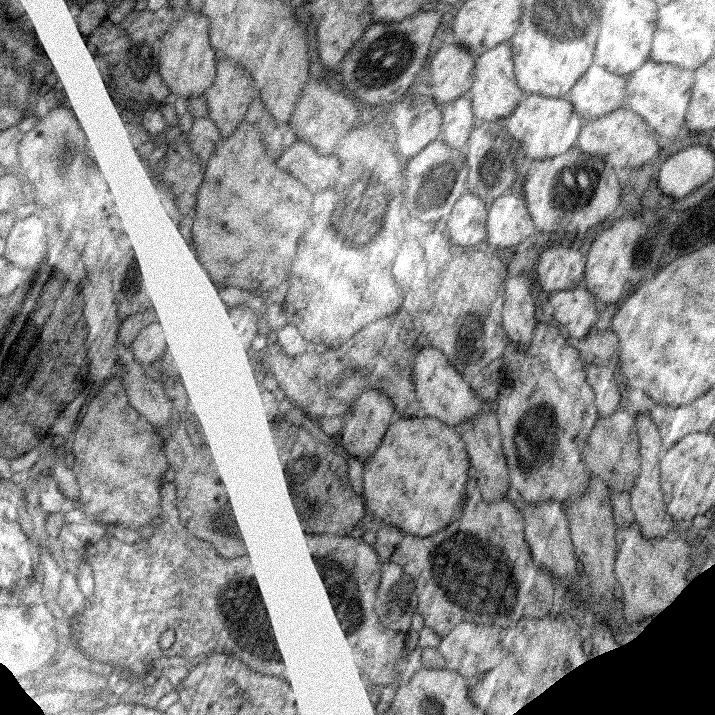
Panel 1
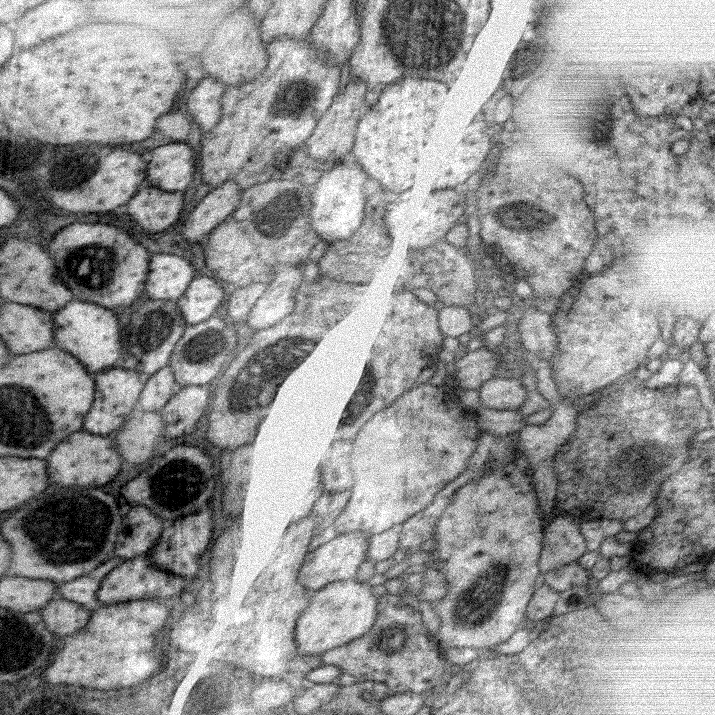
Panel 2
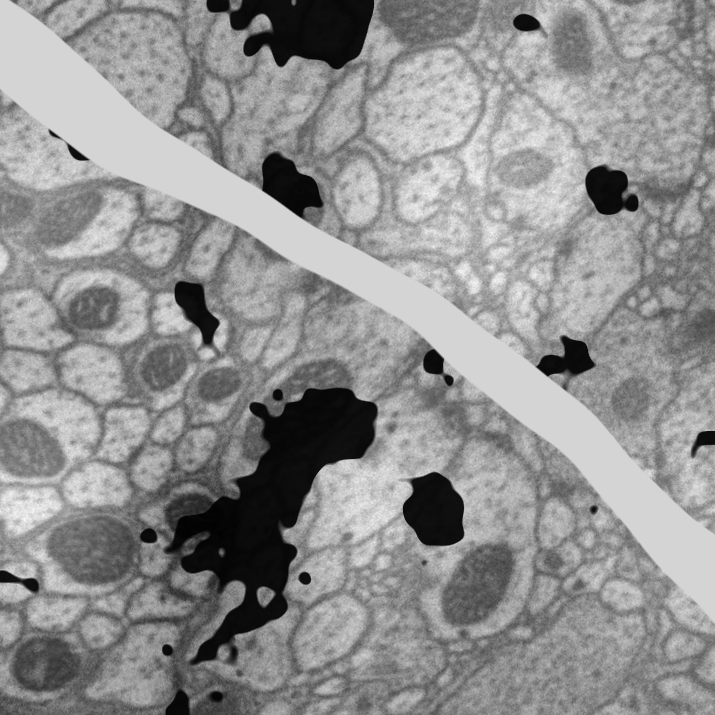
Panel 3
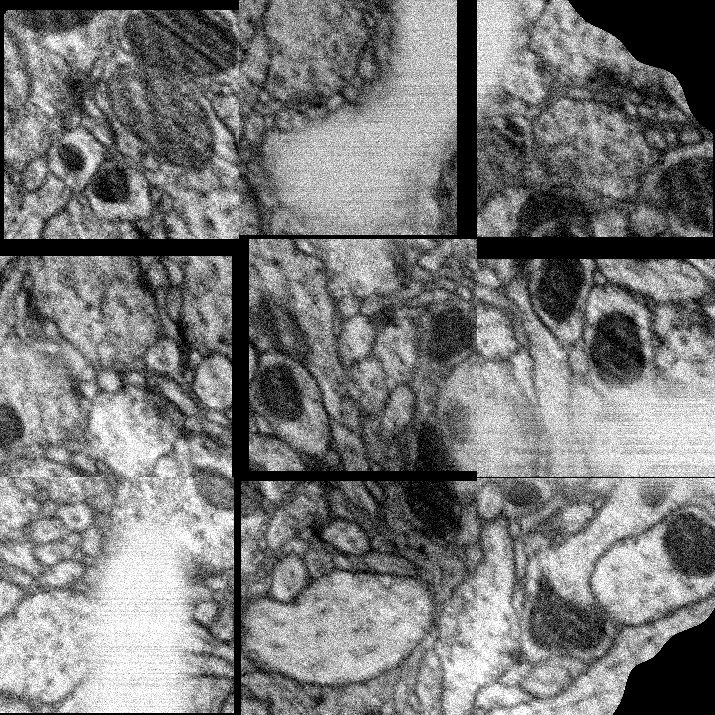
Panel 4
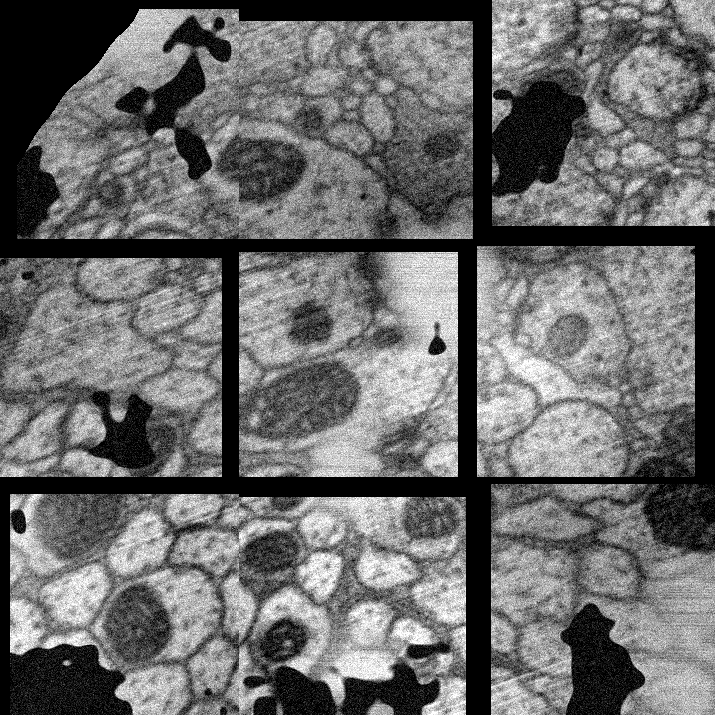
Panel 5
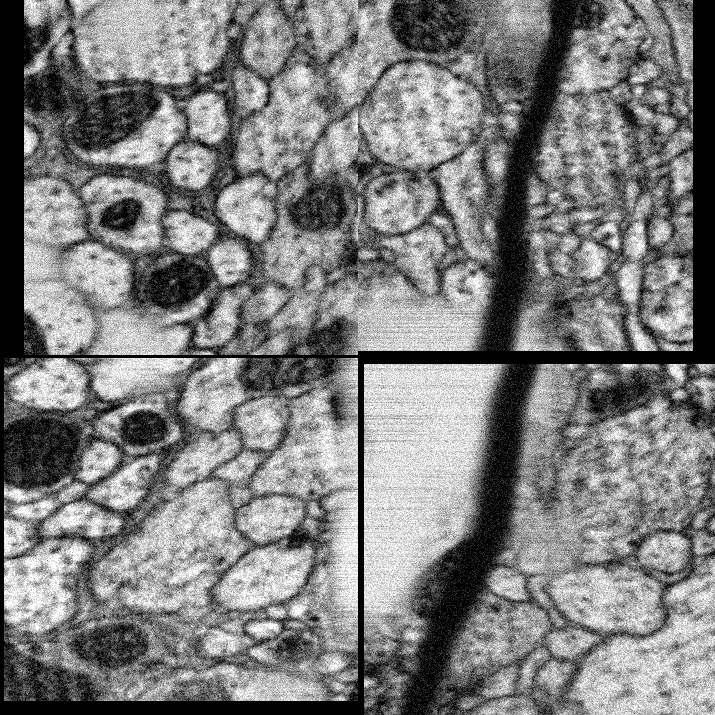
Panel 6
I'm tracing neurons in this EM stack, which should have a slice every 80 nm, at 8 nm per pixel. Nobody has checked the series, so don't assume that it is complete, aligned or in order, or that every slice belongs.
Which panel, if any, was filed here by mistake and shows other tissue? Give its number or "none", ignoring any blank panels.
4

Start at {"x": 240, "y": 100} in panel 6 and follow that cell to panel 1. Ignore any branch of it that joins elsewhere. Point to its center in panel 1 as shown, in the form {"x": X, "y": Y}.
{"x": 600, "y": 381}

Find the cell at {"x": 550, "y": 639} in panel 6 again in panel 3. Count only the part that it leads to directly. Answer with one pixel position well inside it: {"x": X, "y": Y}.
{"x": 679, "y": 645}

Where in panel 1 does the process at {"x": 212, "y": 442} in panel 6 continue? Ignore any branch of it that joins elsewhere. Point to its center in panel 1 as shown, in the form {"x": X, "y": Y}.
{"x": 321, "y": 116}

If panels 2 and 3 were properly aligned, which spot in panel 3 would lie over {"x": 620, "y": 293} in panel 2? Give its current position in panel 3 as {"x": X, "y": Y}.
{"x": 610, "y": 226}

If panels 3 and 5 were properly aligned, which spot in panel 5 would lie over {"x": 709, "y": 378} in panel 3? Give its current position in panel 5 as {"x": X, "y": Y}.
{"x": 519, "y": 50}

